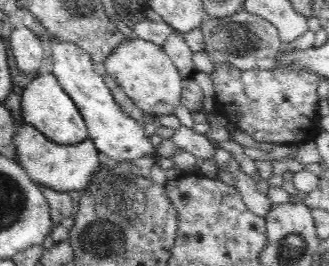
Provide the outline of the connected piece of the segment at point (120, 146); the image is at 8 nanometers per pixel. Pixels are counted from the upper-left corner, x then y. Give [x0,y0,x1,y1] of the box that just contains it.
[49,35,155,165]

